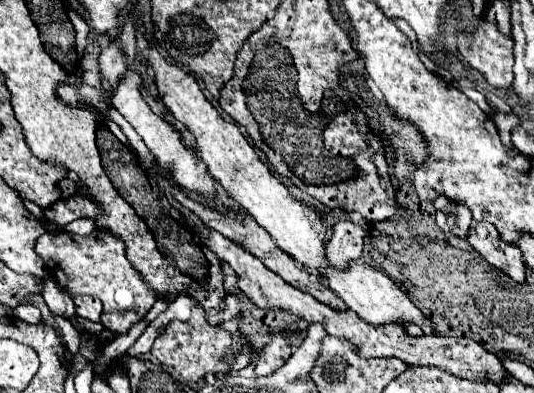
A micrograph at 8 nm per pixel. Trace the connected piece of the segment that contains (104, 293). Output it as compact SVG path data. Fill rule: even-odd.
M96 228L88 236L76 236L64 230L56 236L46 232L36 242L36 252L48 264L48 272L60 284L60 288L70 290L72 294L100 298L104 306L102 326L116 336L126 334L134 324L144 320L156 302L156 292L152 292L152 288L140 280L140 272L128 264L128 258L124 256L124 240L116 240L116 236L104 232L102 228Z

